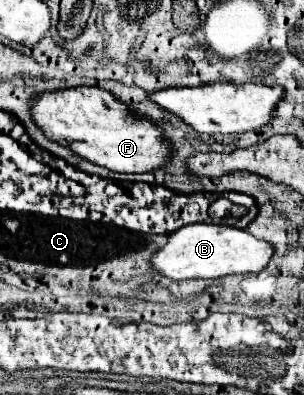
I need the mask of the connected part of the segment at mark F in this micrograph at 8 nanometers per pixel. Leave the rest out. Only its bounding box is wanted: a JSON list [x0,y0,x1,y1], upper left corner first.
[31,88,173,172]

